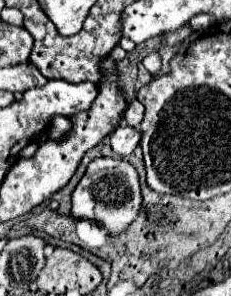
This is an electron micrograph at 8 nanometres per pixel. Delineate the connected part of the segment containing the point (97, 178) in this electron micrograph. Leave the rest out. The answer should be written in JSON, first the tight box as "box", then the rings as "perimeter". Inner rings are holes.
{"box":[71,158,143,236],"perimeter":[[[95,158],[71,194],[71,216],[75,220],[91,220],[103,226],[111,236],[117,236],[125,232],[137,218],[141,202],[143,198],[139,188],[139,174],[127,160]]]}

